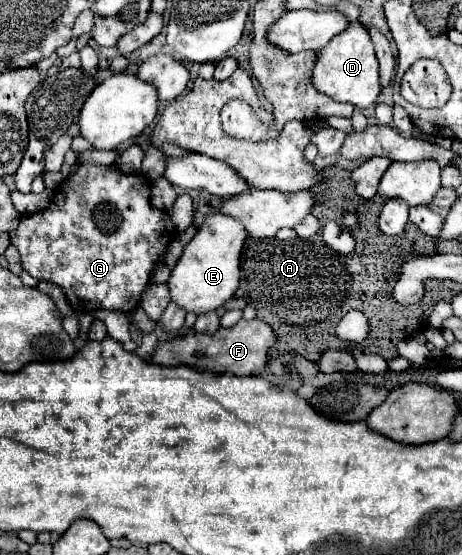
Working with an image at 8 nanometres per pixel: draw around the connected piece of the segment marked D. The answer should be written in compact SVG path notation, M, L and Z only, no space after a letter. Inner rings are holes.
M358 21L350 23L344 33L336 35L322 51L318 51L318 59L312 71L312 83L320 93L332 97L334 101L352 103L358 109L376 103L376 97L380 95L378 59L370 33L364 25L358 25Z

